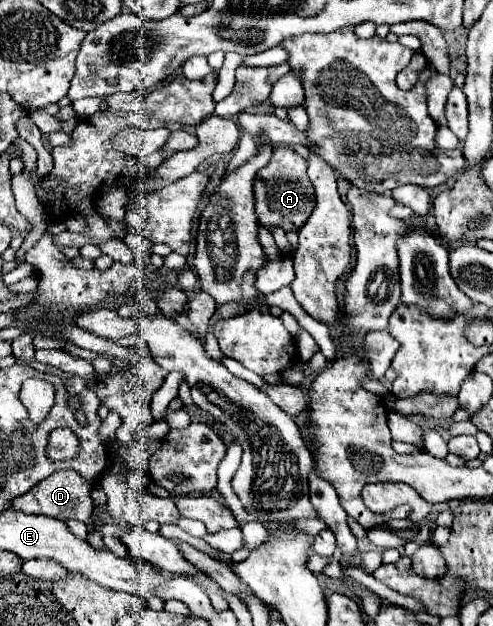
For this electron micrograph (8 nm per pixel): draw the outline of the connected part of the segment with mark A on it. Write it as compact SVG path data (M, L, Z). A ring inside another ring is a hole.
M278 145L274 149L272 161L258 171L254 181L254 197L256 197L256 217L262 227L282 227L284 231L298 231L316 207L314 187L306 175L306 161L288 145Z

